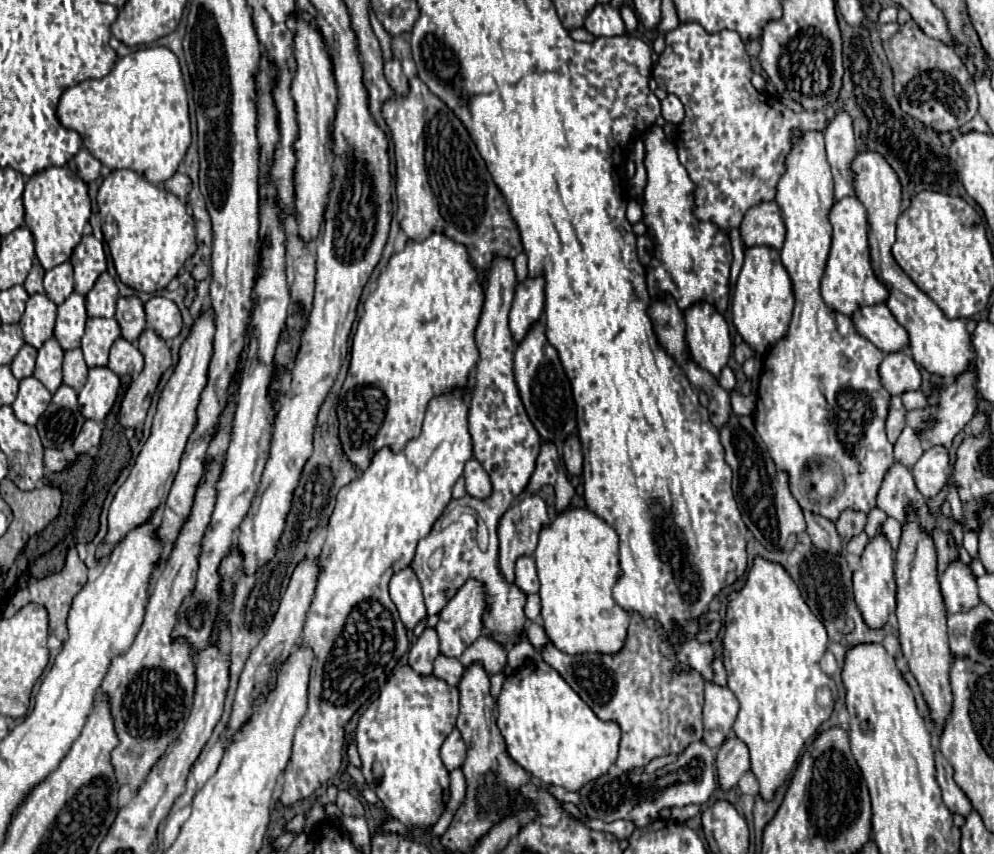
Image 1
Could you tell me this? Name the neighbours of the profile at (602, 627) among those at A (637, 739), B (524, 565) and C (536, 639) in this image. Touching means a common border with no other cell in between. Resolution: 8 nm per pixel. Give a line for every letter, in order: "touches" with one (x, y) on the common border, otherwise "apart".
A: touches (595, 653)
B: touches (537, 574)
C: touches (544, 632)

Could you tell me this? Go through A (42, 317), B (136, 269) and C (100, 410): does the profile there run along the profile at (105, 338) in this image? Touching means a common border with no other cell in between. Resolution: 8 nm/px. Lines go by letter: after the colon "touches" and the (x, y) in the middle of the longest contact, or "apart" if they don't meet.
A: apart
B: apart
C: touches (98, 368)

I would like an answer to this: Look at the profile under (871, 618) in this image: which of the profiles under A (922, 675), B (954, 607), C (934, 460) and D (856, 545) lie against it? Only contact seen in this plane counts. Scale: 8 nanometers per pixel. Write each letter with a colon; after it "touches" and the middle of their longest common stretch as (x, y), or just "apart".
A: touches (895, 584)
B: apart
C: apart
D: touches (864, 549)

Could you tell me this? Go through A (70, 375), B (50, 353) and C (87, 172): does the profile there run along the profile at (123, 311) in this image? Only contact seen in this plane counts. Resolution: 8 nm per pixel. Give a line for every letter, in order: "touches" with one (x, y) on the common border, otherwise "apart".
A: apart
B: apart
C: apart

